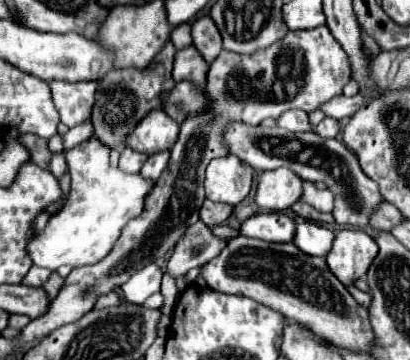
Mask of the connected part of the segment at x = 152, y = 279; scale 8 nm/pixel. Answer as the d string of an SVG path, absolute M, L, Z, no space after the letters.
M148 262L147 266L135 272L127 284L123 284L125 298L135 304L142 305L152 294L160 291L163 270L155 262Z

